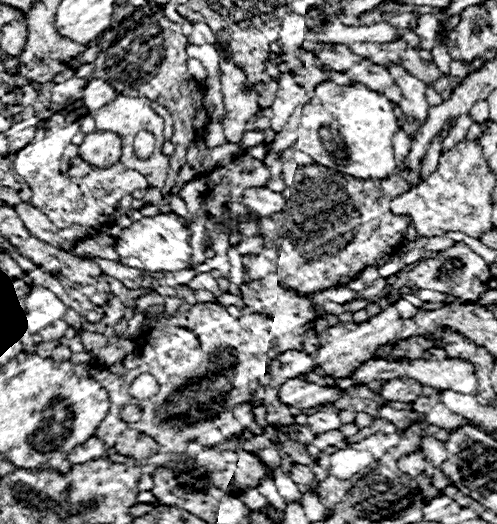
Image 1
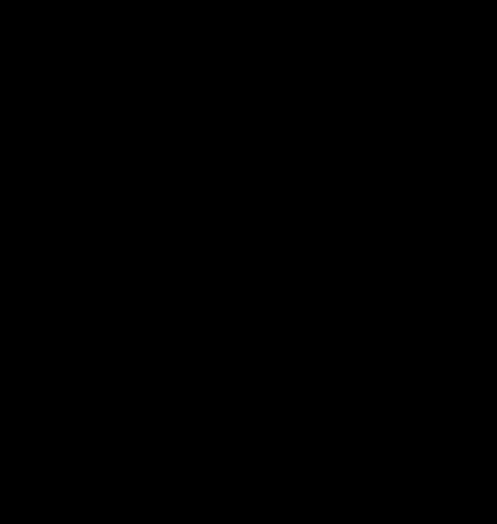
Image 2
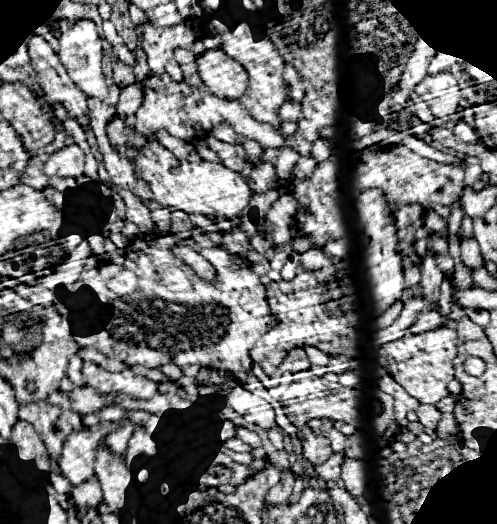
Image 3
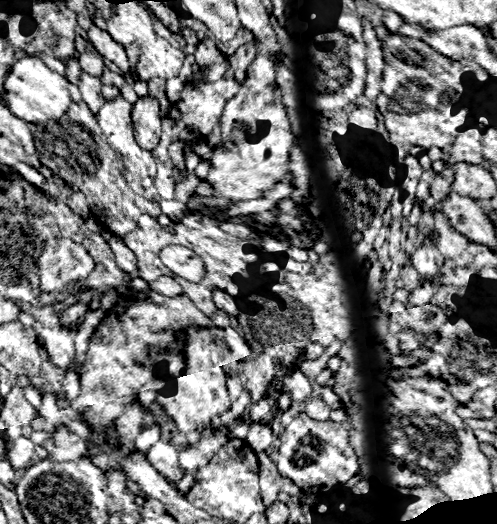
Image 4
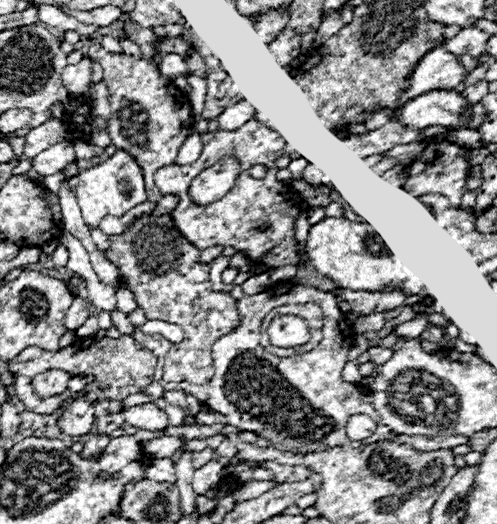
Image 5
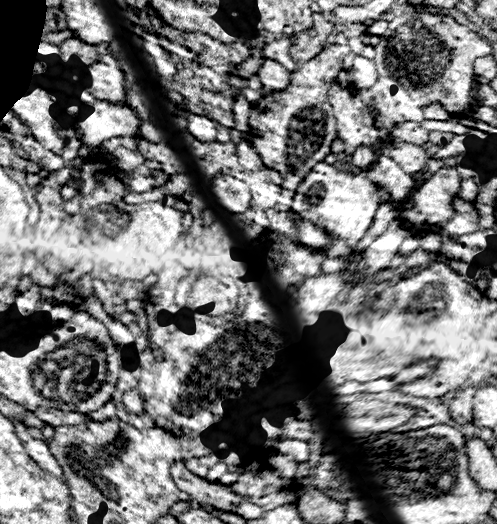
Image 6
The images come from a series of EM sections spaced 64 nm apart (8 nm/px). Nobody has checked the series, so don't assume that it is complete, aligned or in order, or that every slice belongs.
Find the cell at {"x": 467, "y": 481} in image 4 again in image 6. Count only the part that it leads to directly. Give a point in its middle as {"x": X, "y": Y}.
{"x": 404, "y": 482}

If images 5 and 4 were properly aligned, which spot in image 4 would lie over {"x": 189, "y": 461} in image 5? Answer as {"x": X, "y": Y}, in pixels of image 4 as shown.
{"x": 409, "y": 282}

